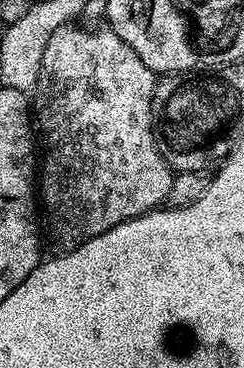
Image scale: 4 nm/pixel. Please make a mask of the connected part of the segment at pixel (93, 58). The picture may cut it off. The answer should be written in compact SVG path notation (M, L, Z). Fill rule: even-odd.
M80 25L59 27L50 37L50 41L46 45L46 53L42 53L40 76L34 92L34 123L38 128L39 142L41 139L45 149L48 150L44 155L44 168L41 171L39 168L38 171L38 199L42 204L42 219L44 215L45 221L48 222L48 235L52 238L53 245L56 246L55 250L60 253L78 249L78 245L114 229L114 225L122 225L134 217L145 215L147 211L157 210L167 200L174 178L173 168L165 159L161 144L156 144L158 136L152 122L152 98L157 76L149 67L142 65L138 53L134 53L134 49L130 49L130 45L126 45L126 41L122 41L122 37L118 37L118 33L114 33L110 29L83 31L82 28L76 26Z

